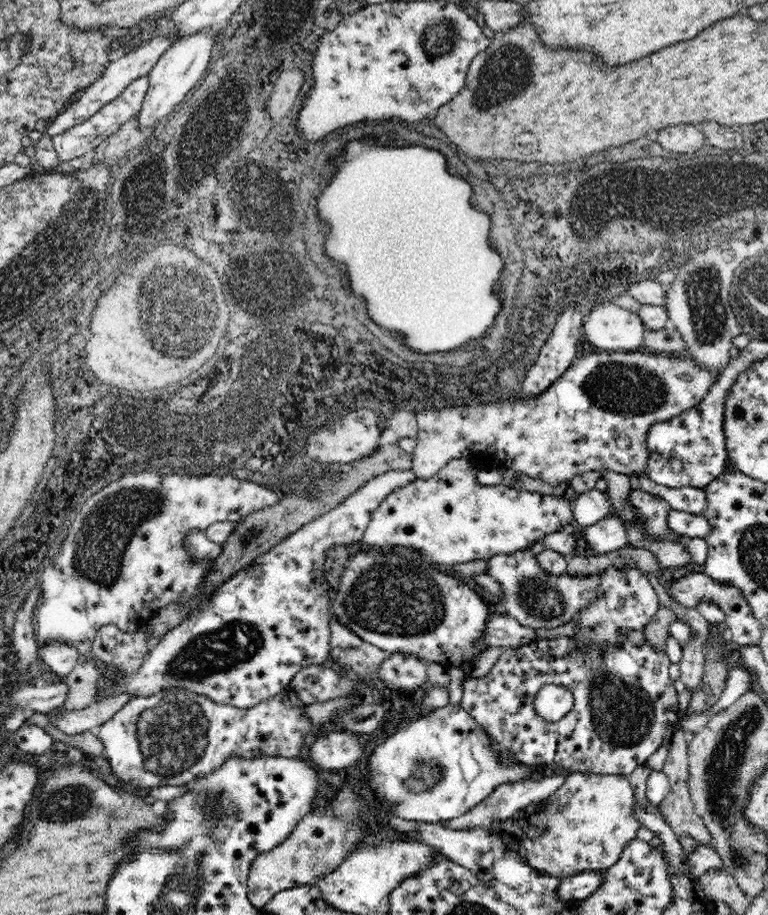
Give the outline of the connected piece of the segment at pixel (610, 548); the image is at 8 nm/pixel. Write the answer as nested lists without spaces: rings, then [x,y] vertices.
[[[608,516],[584,530],[584,540],[594,556],[610,554],[628,546],[626,526],[620,518]]]

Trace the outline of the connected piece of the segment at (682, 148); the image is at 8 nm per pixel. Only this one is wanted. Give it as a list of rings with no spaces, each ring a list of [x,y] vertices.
[[[676,126],[676,128],[664,130],[658,134],[658,140],[666,150],[678,152],[678,154],[698,152],[706,144],[704,134],[696,126]]]

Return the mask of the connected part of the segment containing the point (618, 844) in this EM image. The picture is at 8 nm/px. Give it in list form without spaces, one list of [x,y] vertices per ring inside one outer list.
[[[570,772],[566,776],[564,786],[554,794],[550,794],[544,802],[530,804],[524,810],[518,810],[512,818],[504,818],[500,826],[490,828],[490,832],[500,838],[504,836],[502,840],[512,852],[518,852],[534,870],[546,872],[548,876],[570,878],[582,872],[604,872],[620,860],[624,848],[632,840],[636,840],[636,834],[642,828],[642,824],[634,816],[634,806],[636,806],[636,792],[626,776]]]

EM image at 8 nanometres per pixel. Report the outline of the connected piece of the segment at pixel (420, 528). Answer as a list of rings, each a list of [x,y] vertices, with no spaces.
[[[452,458],[436,476],[428,480],[416,478],[414,482],[396,488],[372,514],[372,520],[362,540],[368,546],[382,546],[382,550],[394,546],[412,546],[426,556],[426,562],[438,562],[438,568],[448,568],[472,560],[490,560],[494,556],[510,556],[514,552],[522,552],[530,548],[536,540],[542,540],[544,536],[556,532],[560,524],[566,524],[568,530],[576,528],[574,510],[564,496],[524,492],[522,488],[516,488],[512,482],[484,486],[476,482],[478,472],[480,470],[472,466],[468,458]]]

